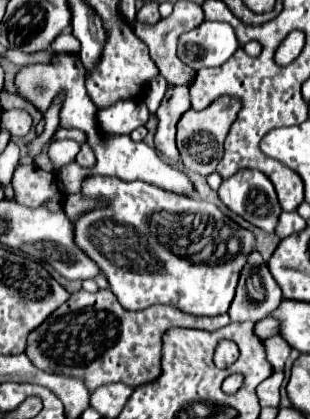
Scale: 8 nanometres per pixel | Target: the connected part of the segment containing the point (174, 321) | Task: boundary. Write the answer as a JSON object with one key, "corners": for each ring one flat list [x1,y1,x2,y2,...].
{"corners":[[84,289,70,295,42,325,28,333,26,355,48,373,84,379,90,393,102,385,126,383,132,389,154,381,160,373,162,337,172,327,192,327,216,331,230,323,228,315,190,317,170,305,152,305,144,311,124,309,110,289,88,293]]}

